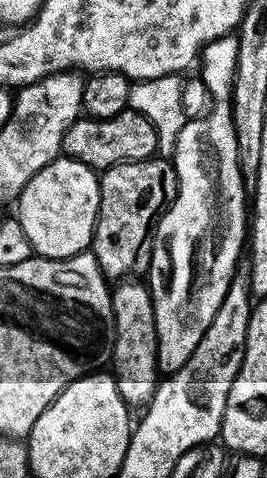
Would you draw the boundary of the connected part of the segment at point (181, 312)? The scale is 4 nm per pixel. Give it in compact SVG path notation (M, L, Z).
M234 37L217 39L215 43L202 50L200 78L204 85L208 85L208 93L212 93L214 103L204 117L187 119L180 131L172 156L174 171L178 175L178 196L162 214L154 234L148 286L150 296L156 304L154 316L158 334L158 369L163 376L173 375L180 370L184 361L192 357L196 345L200 345L200 337L204 337L208 325L212 325L228 289L235 282L234 270L238 267L238 258L241 255L243 258L244 248L248 243L248 184L242 178L236 129L230 108L236 77L237 52L238 40Z

